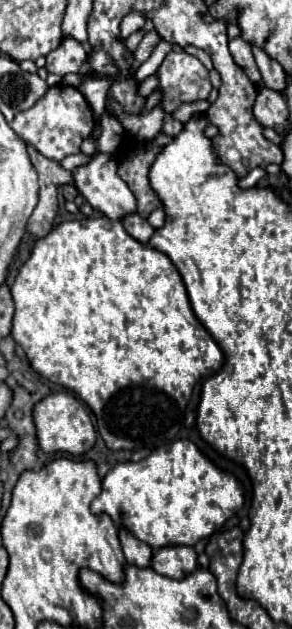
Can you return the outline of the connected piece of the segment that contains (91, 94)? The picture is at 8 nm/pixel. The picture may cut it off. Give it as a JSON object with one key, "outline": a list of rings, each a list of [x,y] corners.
{"outline":[[[87,79],[79,85],[79,91],[85,95],[85,99],[89,101],[95,113],[95,119],[99,119],[105,109],[105,99],[107,99],[111,85],[113,85],[113,79]]]}

